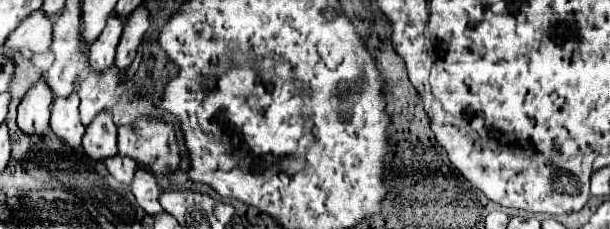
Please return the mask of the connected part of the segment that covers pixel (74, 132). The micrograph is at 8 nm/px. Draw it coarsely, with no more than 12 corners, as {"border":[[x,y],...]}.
{"border":[[79,95],[53,101],[51,129],[71,149],[85,133]]}

